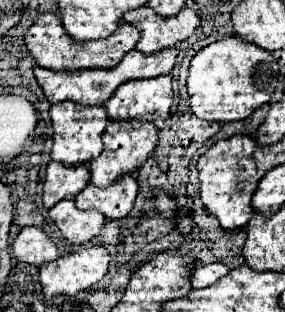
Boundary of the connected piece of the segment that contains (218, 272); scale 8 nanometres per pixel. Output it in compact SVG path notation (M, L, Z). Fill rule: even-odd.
M214 262L214 264L208 264L208 266L196 268L194 274L190 276L190 284L192 284L192 288L206 288L226 274L228 274L228 268L220 262Z

